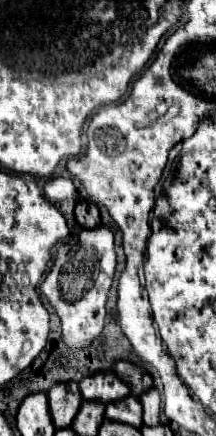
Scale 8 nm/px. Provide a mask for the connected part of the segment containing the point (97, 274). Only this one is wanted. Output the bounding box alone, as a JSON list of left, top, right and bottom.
[40,226,116,352]

